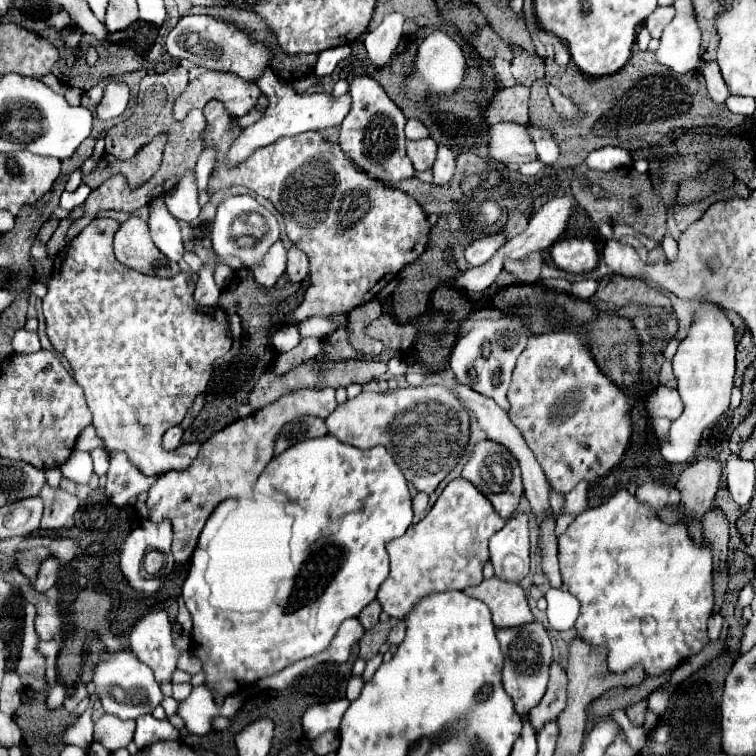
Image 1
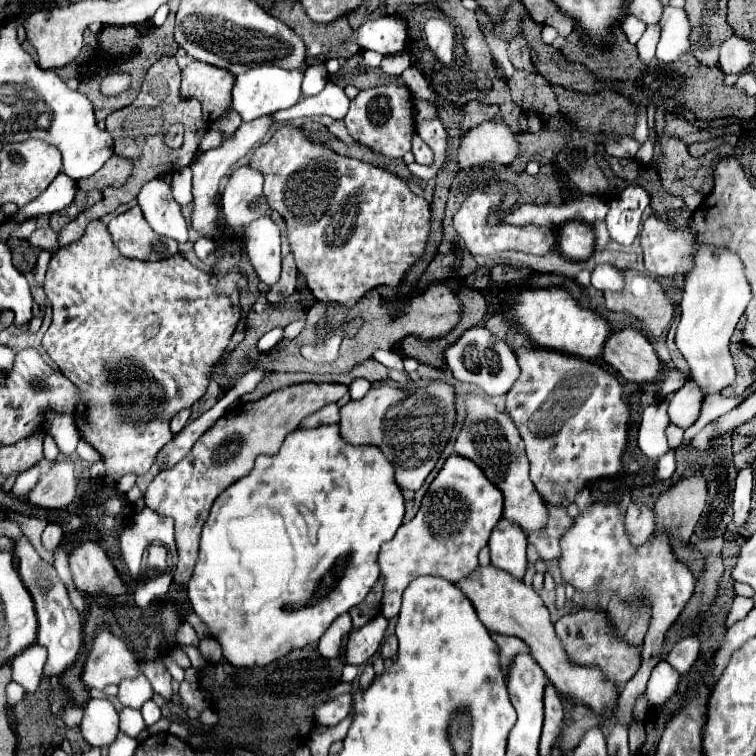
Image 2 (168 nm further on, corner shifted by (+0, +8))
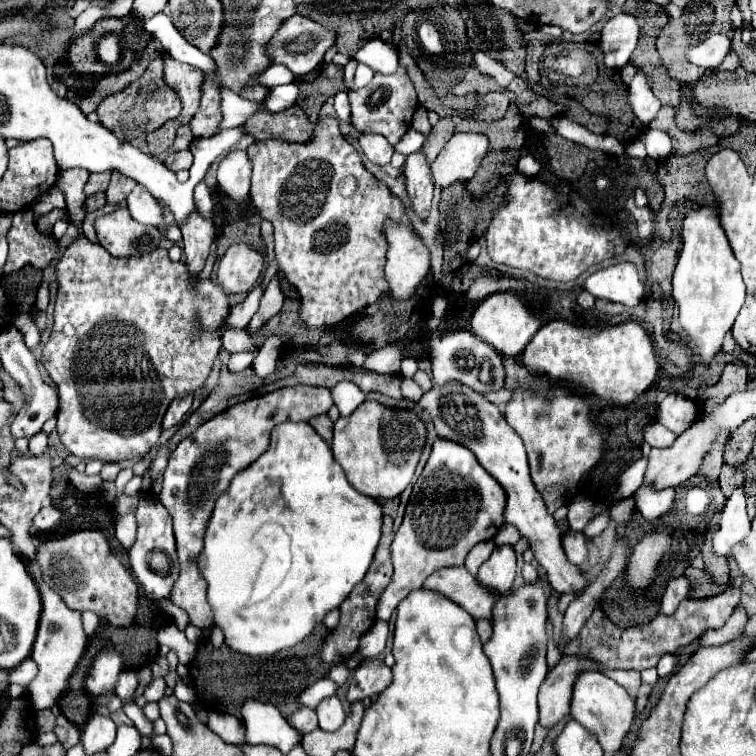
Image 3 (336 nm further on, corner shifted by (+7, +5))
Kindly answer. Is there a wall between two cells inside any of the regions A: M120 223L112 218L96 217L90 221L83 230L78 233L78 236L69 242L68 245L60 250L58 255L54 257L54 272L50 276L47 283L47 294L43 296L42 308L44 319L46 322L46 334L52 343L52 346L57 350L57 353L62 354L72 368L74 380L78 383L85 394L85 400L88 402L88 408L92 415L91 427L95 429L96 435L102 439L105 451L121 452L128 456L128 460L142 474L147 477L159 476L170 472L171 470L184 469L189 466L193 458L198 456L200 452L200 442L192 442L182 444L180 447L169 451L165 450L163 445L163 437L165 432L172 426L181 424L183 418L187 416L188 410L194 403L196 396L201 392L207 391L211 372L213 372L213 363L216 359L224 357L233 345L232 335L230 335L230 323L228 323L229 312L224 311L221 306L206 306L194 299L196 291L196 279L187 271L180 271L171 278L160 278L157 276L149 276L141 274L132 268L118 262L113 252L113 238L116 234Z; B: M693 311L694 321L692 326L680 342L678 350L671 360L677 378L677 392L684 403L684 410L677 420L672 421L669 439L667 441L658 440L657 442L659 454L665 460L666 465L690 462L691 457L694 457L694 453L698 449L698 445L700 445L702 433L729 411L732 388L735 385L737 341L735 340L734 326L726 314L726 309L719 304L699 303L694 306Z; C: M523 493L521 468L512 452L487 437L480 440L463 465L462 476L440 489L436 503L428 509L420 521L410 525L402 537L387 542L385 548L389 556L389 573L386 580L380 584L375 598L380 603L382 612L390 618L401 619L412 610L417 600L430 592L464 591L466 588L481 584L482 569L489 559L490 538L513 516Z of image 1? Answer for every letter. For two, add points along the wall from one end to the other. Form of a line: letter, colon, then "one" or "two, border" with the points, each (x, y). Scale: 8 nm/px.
A: one
B: one
C: two, border (461, 477), (467, 479), (491, 503), (495, 511), (506, 520)

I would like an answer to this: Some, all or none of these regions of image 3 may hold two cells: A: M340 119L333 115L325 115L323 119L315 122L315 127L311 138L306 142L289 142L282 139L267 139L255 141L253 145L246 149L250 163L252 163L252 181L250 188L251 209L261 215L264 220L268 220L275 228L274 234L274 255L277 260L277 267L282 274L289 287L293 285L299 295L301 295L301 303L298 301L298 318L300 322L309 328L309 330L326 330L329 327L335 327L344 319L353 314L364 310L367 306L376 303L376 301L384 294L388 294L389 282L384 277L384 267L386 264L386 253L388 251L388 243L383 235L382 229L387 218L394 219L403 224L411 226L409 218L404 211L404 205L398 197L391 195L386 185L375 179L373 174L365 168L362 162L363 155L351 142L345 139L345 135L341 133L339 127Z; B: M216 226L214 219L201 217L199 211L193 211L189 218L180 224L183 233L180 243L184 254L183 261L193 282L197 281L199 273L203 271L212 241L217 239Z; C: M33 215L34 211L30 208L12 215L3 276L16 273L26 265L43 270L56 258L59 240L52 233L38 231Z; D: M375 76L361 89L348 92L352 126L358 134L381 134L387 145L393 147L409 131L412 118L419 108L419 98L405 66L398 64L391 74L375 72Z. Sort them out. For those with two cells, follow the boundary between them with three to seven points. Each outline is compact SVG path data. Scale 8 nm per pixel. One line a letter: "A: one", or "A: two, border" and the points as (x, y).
A: one
B: one
C: one
D: one

